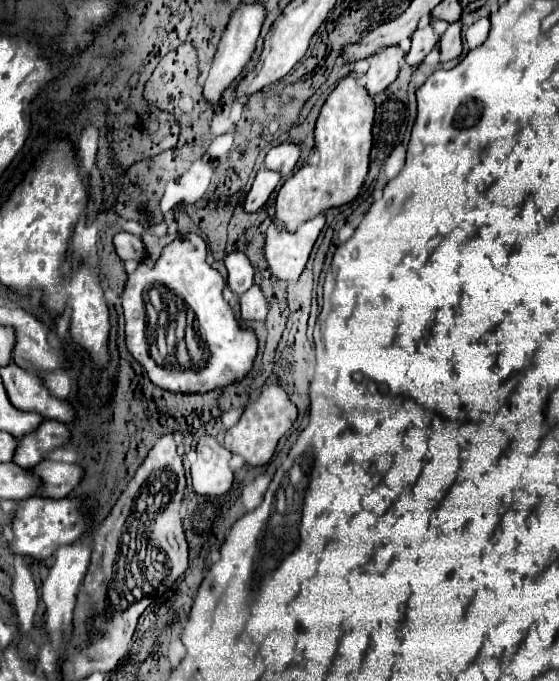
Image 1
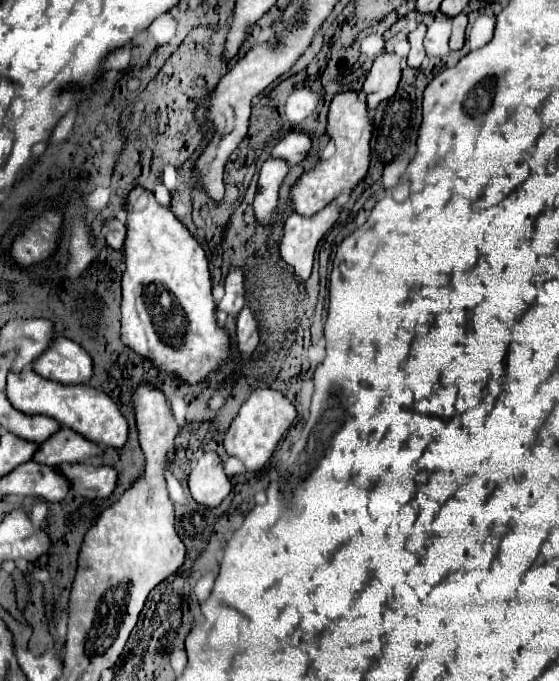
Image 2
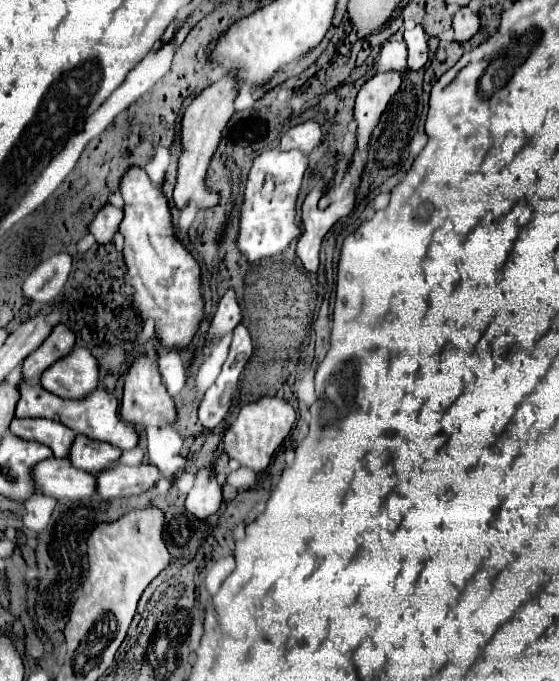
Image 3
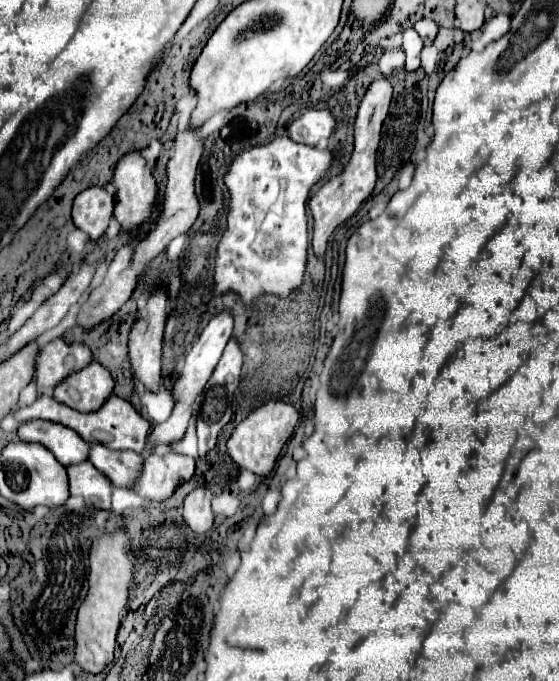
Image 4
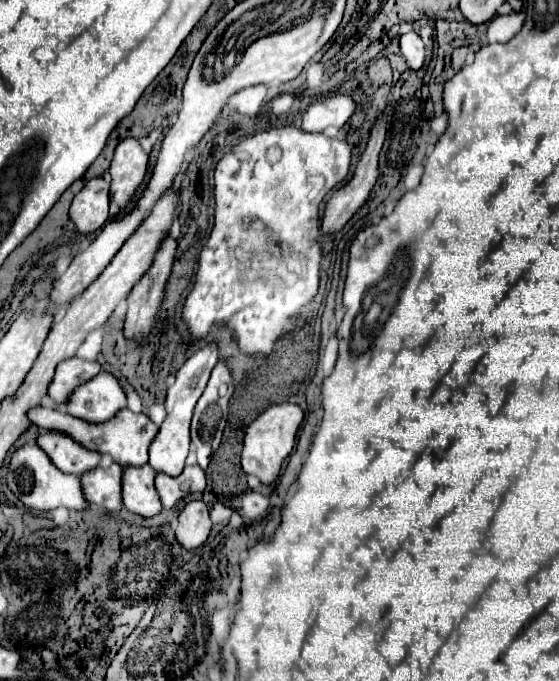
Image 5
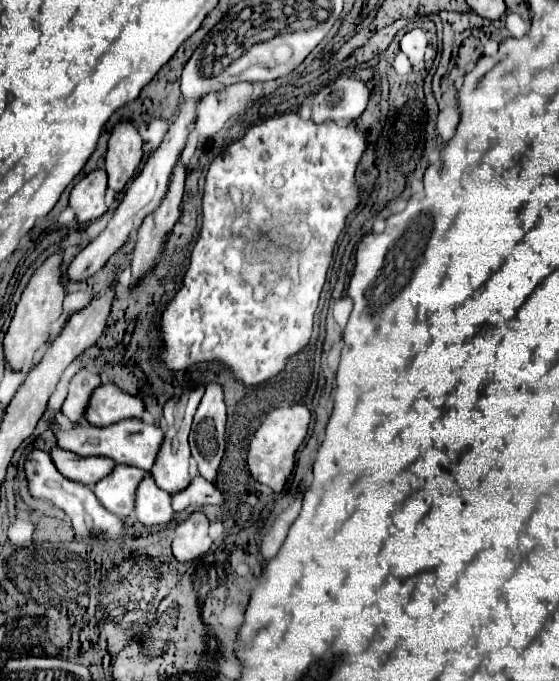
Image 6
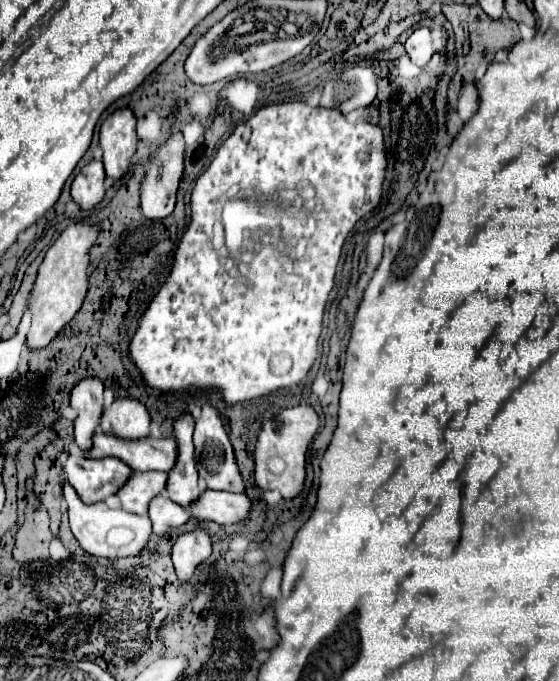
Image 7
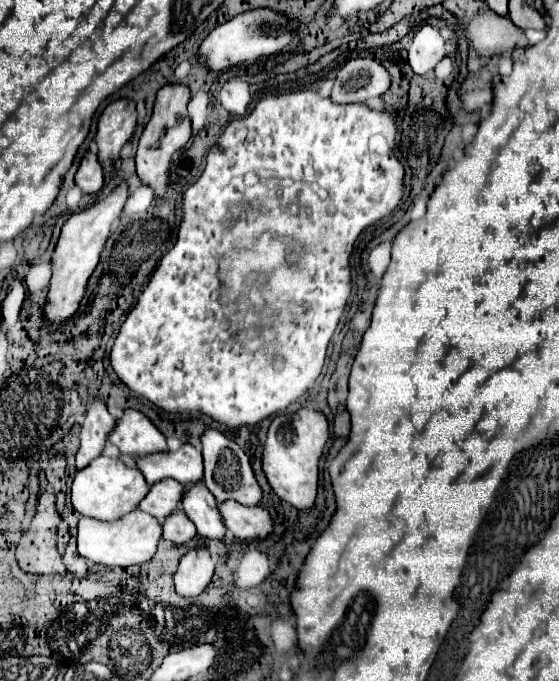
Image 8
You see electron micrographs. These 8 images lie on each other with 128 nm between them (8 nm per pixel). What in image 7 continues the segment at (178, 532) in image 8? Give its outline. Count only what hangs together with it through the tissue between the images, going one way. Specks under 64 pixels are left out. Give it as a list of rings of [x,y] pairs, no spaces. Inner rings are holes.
[[[158,496],[150,504],[150,520],[154,526],[154,534],[164,536],[170,530],[182,528],[192,518],[190,512],[186,512],[180,504],[168,500],[168,496]]]

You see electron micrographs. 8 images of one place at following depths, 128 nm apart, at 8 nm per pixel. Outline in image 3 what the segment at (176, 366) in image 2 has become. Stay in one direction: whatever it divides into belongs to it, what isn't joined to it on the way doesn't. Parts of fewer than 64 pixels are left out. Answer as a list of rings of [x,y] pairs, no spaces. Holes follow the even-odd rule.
[[[128,168],[120,180],[120,194],[124,198],[124,220],[122,210],[104,204],[94,214],[88,230],[96,242],[112,242],[114,232],[120,226],[124,234],[124,260],[128,266],[128,286],[134,288],[134,308],[142,320],[156,322],[156,338],[164,346],[186,348],[198,330],[204,316],[204,302],[200,292],[200,264],[198,260],[176,240],[168,200],[162,190],[148,178],[144,168]]]

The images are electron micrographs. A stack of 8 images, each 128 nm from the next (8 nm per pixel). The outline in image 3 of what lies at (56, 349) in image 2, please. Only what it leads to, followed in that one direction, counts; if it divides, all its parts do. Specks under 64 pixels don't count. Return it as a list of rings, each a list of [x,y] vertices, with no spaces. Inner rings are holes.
[[[76,346],[66,358],[48,368],[40,382],[56,396],[84,398],[98,386],[98,362],[86,348]]]

